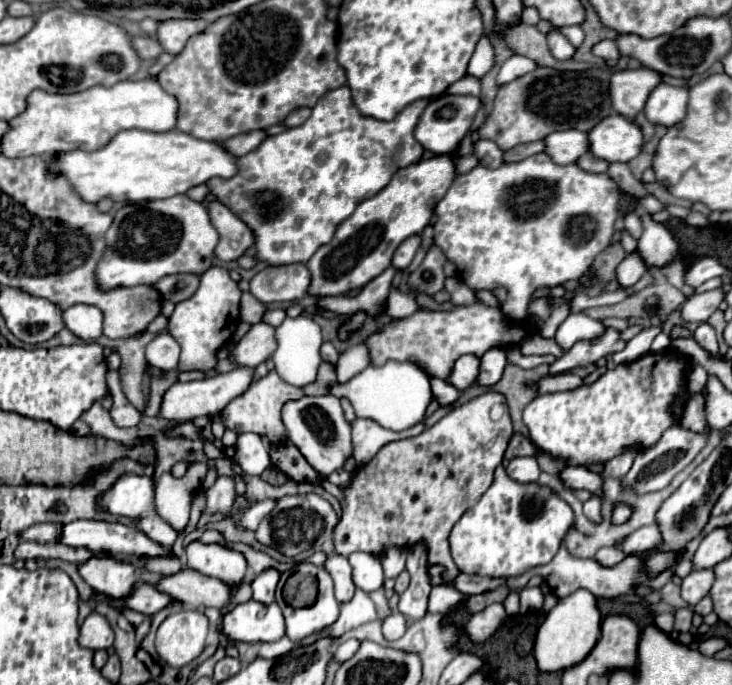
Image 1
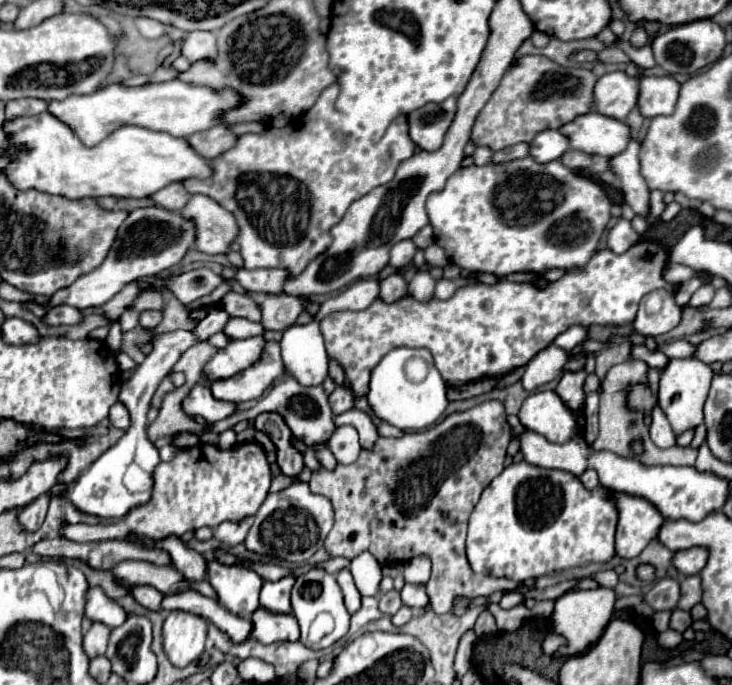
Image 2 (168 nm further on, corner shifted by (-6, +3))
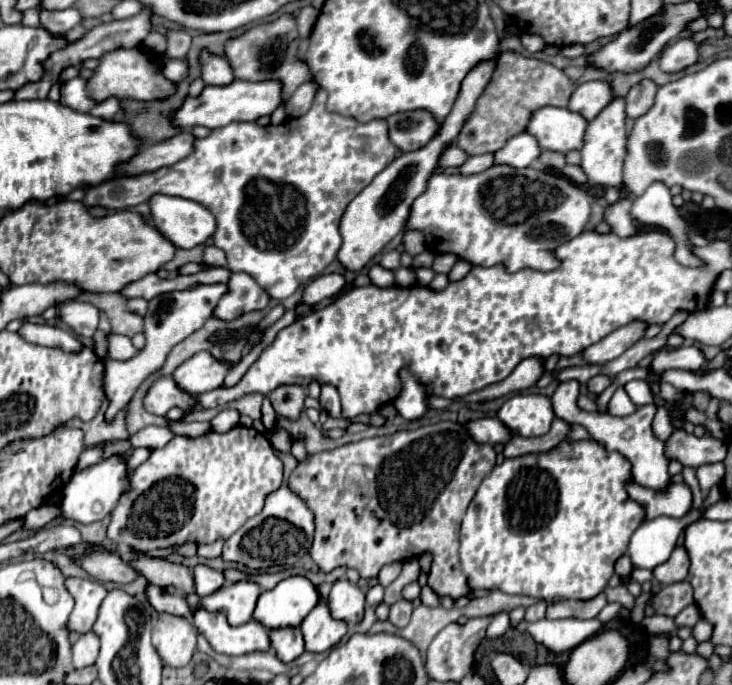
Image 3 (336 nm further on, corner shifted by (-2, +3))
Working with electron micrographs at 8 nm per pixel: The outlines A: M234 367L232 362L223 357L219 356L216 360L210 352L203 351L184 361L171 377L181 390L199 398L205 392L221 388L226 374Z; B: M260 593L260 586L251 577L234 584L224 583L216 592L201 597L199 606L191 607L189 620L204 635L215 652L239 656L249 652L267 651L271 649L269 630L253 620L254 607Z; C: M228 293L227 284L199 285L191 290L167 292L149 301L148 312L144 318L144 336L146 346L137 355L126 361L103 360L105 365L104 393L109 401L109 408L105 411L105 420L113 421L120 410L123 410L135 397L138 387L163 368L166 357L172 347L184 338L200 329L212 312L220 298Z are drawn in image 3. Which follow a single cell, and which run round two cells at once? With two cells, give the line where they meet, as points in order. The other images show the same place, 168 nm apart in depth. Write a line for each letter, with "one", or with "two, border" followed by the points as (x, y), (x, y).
A: one
B: two, border (199, 605), (212, 612), (221, 611), (226, 620), (234, 626), (252, 619)
C: one

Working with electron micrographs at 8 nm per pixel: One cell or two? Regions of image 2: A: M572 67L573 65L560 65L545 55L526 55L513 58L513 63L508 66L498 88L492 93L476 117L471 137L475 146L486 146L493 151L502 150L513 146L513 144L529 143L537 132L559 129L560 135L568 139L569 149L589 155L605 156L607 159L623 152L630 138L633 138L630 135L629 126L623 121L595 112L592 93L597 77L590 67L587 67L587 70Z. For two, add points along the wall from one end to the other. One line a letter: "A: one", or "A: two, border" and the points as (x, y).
A: two, border (594, 111), (590, 110), (576, 115), (558, 128)

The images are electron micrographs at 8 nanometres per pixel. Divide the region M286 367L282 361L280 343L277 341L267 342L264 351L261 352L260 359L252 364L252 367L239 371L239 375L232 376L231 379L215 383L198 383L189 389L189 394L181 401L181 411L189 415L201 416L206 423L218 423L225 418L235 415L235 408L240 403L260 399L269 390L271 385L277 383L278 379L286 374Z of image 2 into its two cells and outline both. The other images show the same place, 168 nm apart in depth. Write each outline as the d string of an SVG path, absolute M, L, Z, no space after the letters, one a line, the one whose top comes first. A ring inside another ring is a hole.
M267 342L260 359L252 367L239 371L239 375L223 382L209 383L209 390L218 400L240 405L240 403L260 399L271 385L286 374L282 361L280 343Z
M205 383L194 384L189 394L181 401L181 411L189 415L201 416L206 423L218 423L235 415L236 404L218 400Z

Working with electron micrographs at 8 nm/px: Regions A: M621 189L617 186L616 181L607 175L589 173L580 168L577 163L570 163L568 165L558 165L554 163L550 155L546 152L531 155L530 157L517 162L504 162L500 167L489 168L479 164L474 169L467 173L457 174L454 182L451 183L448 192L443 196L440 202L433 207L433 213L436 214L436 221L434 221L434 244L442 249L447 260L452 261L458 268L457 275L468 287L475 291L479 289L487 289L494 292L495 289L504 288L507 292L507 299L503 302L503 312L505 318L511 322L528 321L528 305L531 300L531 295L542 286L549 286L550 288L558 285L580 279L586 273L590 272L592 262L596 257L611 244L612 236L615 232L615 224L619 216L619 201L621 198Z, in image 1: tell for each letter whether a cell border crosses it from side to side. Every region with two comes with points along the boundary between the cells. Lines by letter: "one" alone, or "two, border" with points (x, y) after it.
A: one

